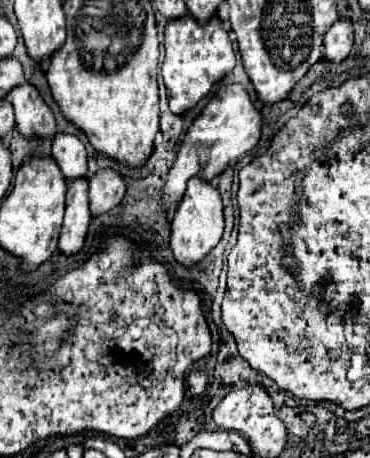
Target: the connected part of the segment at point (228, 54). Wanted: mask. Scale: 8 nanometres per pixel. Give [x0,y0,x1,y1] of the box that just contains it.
[160,16,236,116]

